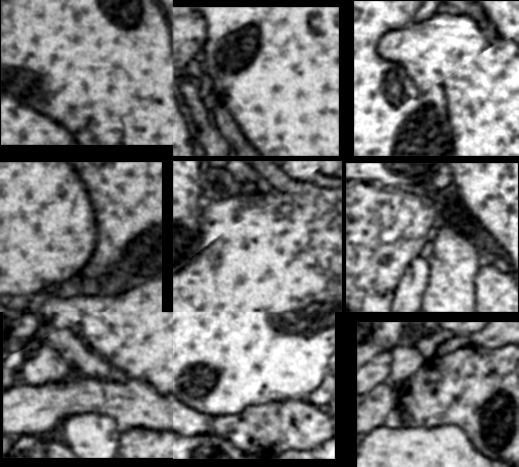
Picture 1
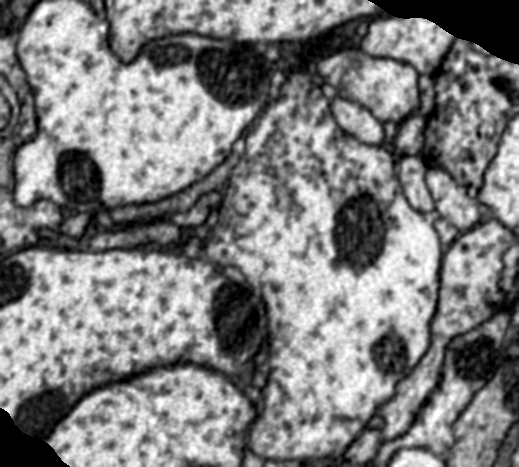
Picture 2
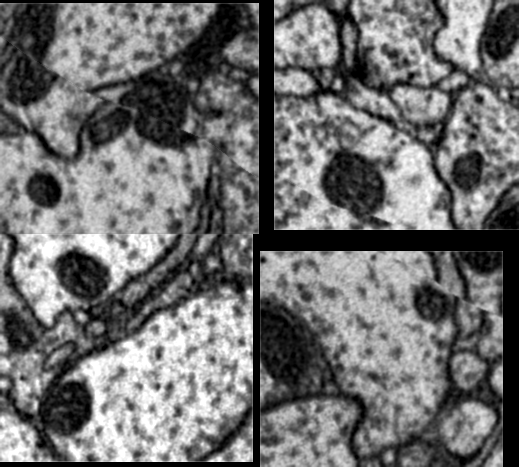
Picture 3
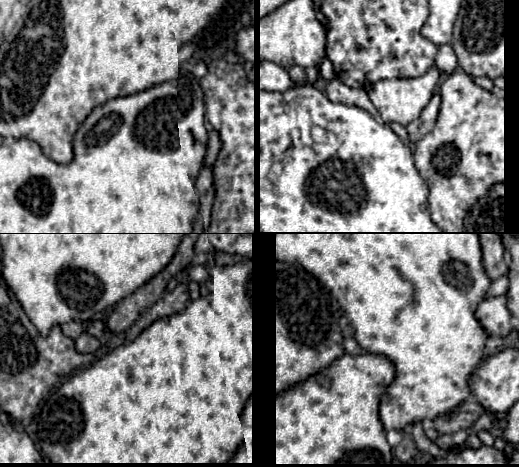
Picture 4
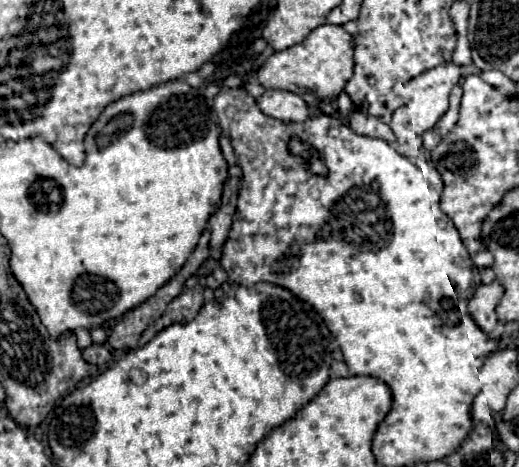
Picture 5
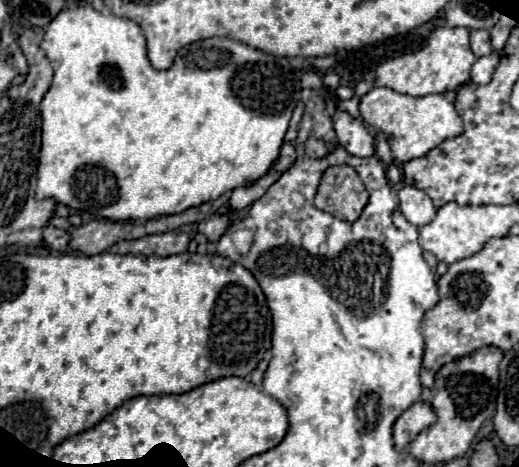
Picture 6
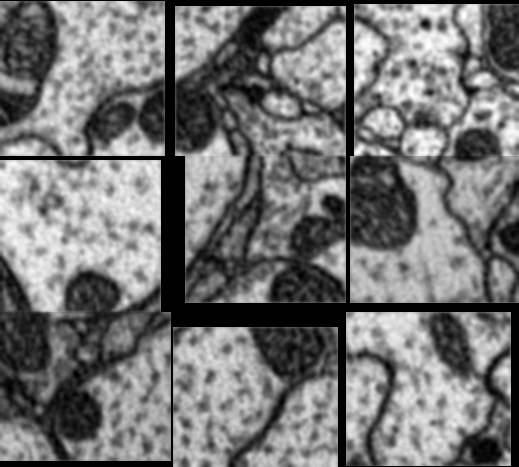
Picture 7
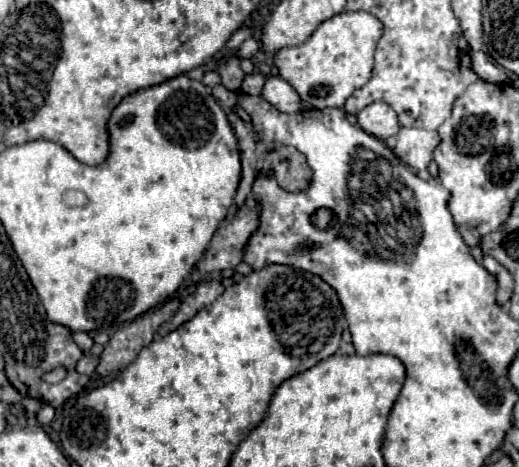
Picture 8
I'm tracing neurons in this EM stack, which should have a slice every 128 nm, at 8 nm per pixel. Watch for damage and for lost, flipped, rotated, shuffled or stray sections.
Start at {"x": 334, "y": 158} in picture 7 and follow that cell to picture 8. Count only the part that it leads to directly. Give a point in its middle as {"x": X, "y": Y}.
{"x": 292, "y": 171}

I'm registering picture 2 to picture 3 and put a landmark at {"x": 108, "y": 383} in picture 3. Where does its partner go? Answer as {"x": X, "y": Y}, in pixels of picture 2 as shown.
{"x": 51, "y": 287}

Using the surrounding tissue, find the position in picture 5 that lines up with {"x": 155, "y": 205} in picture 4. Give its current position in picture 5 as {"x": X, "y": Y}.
{"x": 161, "y": 203}

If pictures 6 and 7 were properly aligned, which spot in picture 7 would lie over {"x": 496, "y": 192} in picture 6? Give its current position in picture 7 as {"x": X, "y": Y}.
{"x": 437, "y": 69}

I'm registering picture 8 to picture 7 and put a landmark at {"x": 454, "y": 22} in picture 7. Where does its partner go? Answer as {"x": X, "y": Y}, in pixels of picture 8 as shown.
{"x": 447, "y": 18}

